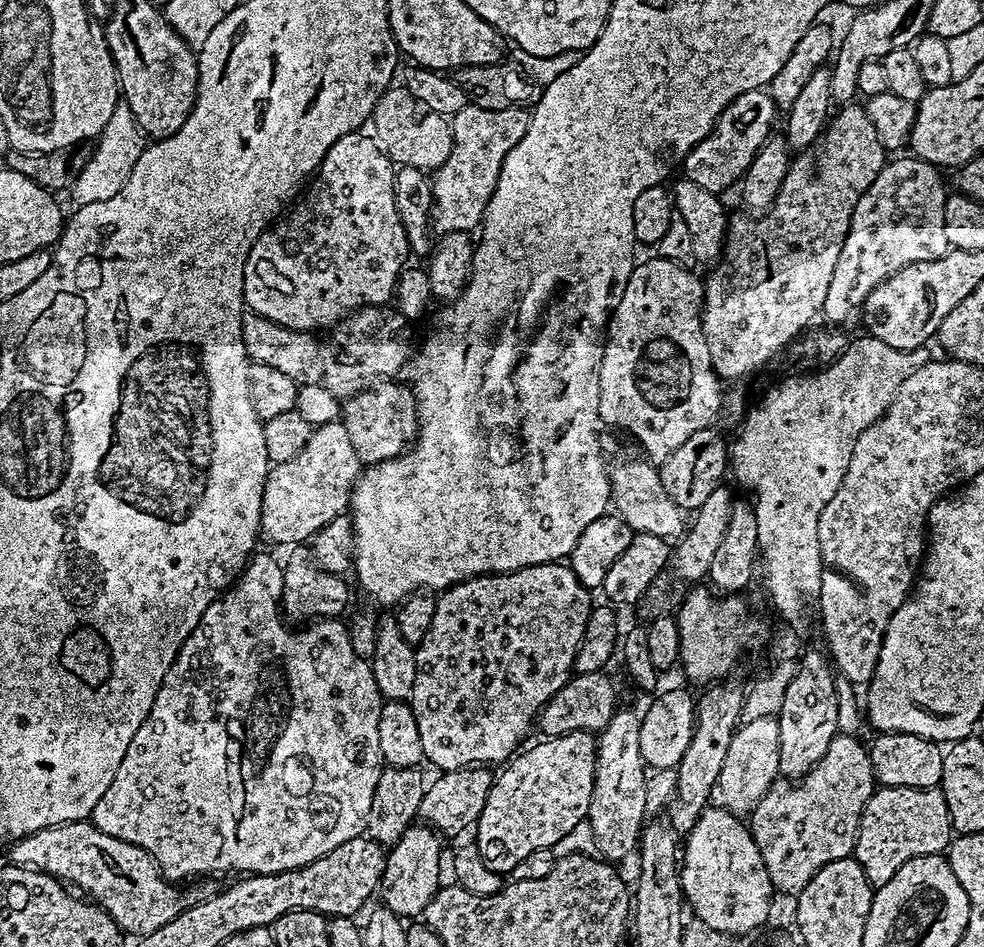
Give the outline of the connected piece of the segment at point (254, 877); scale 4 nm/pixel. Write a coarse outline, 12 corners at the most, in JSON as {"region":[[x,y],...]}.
{"region":[[355,836],[294,871],[239,877],[252,928],[288,912],[355,917],[383,875]]}

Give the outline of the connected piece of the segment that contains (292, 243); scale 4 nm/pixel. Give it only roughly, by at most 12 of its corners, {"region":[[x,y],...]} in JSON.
{"region":[[338,138],[252,243],[247,309],[331,329],[387,305],[395,169]]}

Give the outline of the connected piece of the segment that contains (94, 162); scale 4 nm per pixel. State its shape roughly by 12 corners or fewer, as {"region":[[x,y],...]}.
{"region":[[118,106],[75,173],[73,205],[106,202],[126,186],[146,137]]}

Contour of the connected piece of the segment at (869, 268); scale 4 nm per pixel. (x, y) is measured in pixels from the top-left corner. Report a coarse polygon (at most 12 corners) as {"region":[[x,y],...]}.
{"region":[[885,163],[858,198],[823,319],[949,251],[937,165]]}

